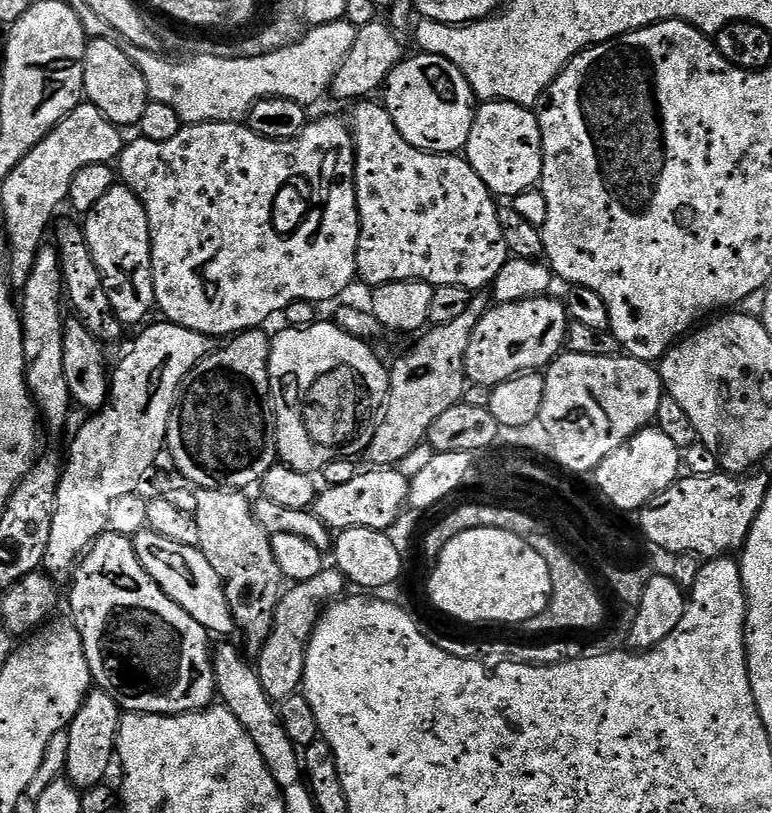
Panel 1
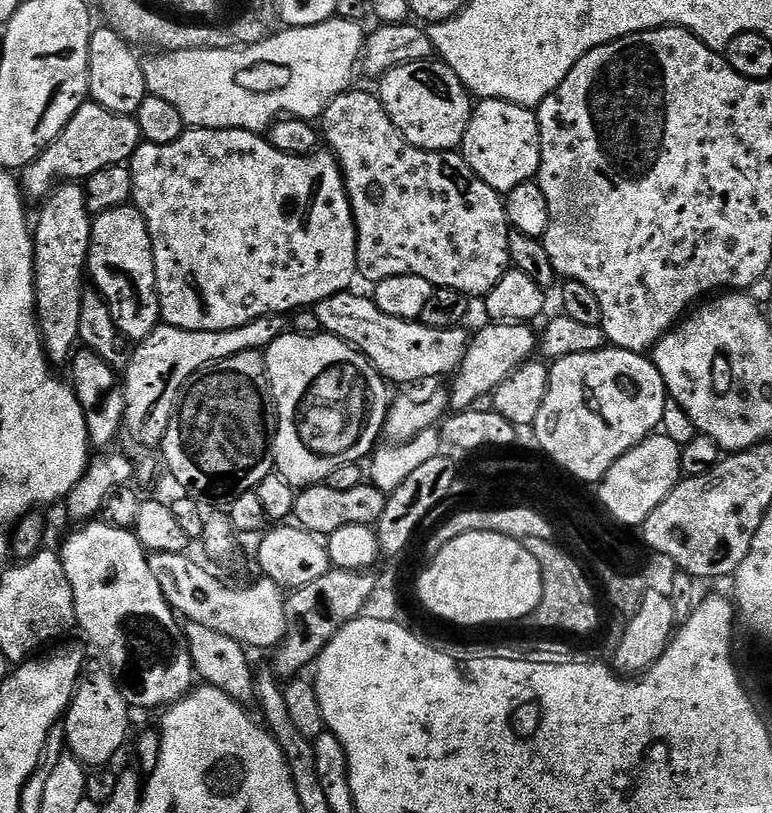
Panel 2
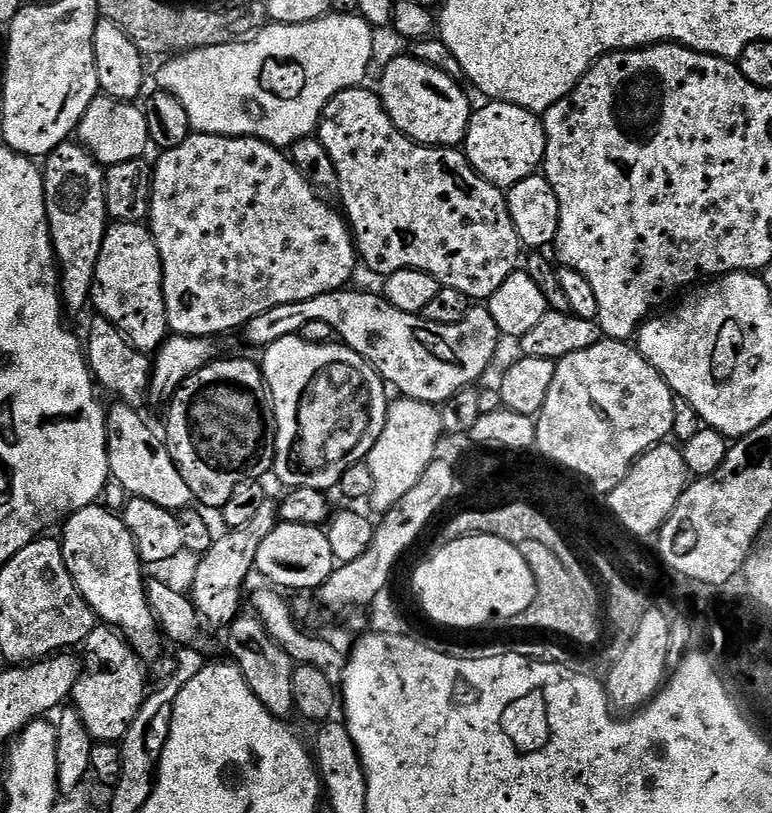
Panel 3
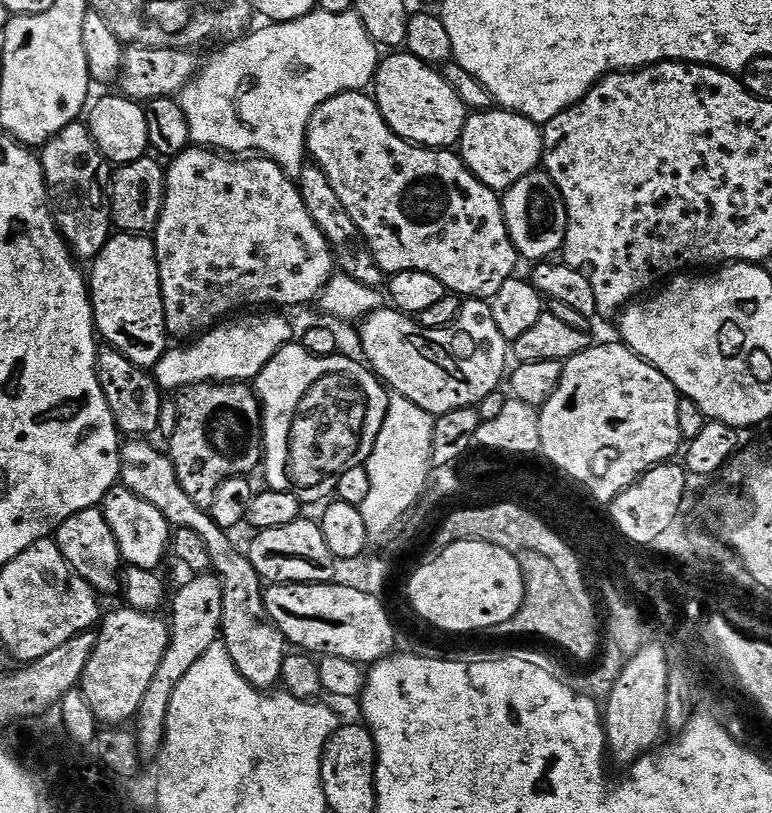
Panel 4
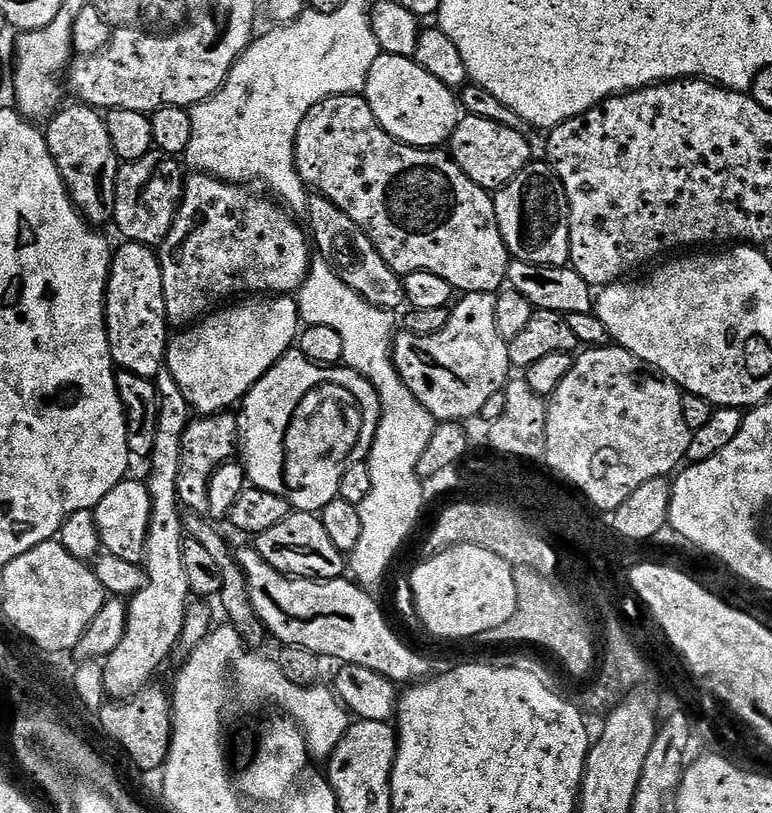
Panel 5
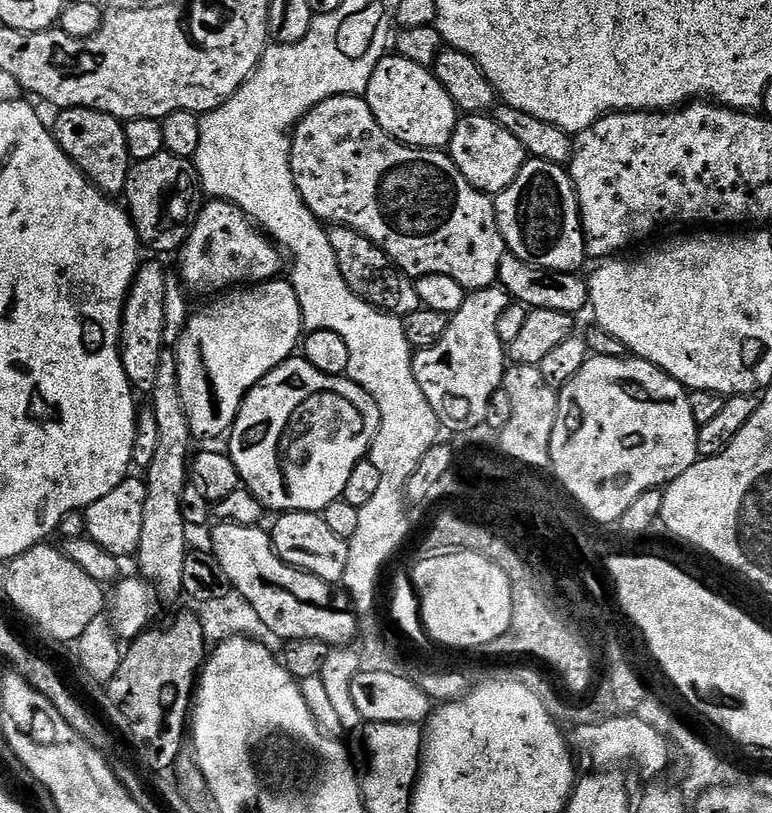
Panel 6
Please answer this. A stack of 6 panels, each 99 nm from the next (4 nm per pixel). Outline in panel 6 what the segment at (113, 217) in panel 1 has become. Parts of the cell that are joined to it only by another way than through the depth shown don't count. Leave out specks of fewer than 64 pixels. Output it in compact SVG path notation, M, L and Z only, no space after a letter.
M148 258L136 271L128 301L124 304L124 322L120 326L120 357L128 375L128 381L137 393L151 393L158 378L158 362L166 351L164 343L164 319L166 318L166 282L169 273L159 264L159 259Z

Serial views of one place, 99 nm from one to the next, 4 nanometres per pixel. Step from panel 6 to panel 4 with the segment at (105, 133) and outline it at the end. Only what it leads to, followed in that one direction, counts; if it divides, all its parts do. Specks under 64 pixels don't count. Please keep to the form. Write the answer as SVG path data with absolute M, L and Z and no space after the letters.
M75 122L58 130L58 134L54 134L54 138L50 138L43 145L39 157L40 165L44 168L44 181L48 183L48 202L52 205L56 229L64 235L64 241L68 243L77 261L95 260L96 255L107 246L108 237L114 232L113 165L100 153L92 131L84 122Z

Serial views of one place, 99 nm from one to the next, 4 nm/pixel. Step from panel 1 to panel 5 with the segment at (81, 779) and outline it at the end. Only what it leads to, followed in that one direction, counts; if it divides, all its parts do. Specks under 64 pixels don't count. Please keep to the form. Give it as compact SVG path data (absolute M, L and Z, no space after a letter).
M167 370L160 372L154 378L154 383L160 409L150 457L152 473L146 476L152 503L150 530L142 565L147 580L144 588L127 601L126 632L122 641L118 642L117 649L112 650L103 661L104 691L116 700L134 697L153 683L152 678L178 645L190 607L190 582L186 582L186 569L182 563L186 533L185 513L178 494L178 474L182 470L182 438L193 419L194 409L188 404L186 394L182 394L178 382L174 382L174 374Z

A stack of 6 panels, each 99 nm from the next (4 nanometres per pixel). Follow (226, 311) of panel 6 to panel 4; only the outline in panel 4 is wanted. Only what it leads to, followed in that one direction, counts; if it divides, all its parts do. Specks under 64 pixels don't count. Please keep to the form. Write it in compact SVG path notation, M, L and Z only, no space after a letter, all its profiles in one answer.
M256 316L253 320L242 321L241 324L228 323L232 322L209 328L199 338L193 339L189 348L169 347L154 369L155 381L160 388L183 390L192 384L255 381L270 362L270 358L274 358L274 354L293 339L292 324L284 316Z

